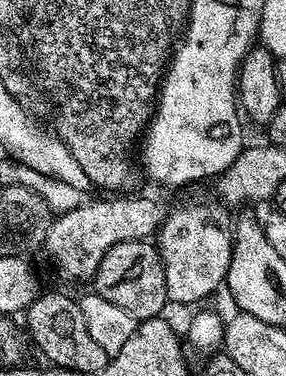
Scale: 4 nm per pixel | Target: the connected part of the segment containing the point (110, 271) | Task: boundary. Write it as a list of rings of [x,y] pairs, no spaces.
[[[147,239],[116,243],[109,247],[109,251],[105,251],[105,259],[101,259],[97,267],[93,284],[94,293],[101,295],[101,299],[109,299],[109,303],[114,303],[124,311],[129,311],[137,323],[160,316],[164,312],[162,309],[169,305],[165,267],[159,246]]]

